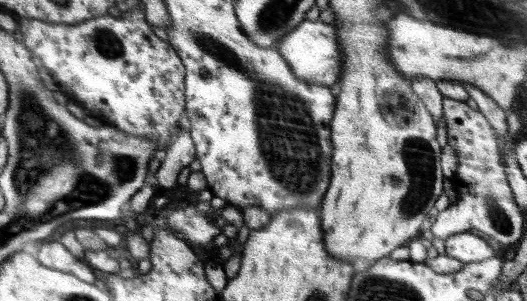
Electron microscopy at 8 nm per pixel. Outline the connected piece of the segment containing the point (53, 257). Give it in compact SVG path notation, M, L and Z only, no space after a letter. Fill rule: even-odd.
M51 242L45 244L38 254L41 264L56 268L63 272L73 273L81 277L81 280L93 284L96 280L94 269L86 261L81 262L71 250L61 242Z

